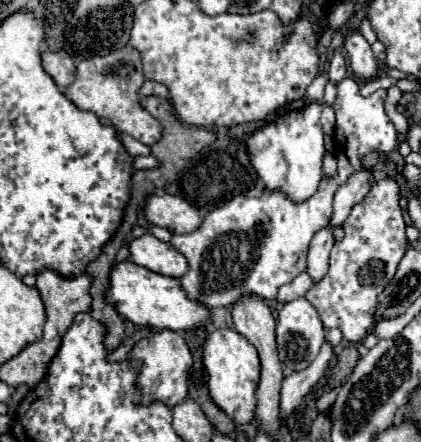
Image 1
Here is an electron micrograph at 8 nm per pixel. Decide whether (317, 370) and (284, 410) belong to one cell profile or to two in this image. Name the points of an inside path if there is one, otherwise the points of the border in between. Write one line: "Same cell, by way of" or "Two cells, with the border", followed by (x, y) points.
Same cell, by way of (302, 391)

